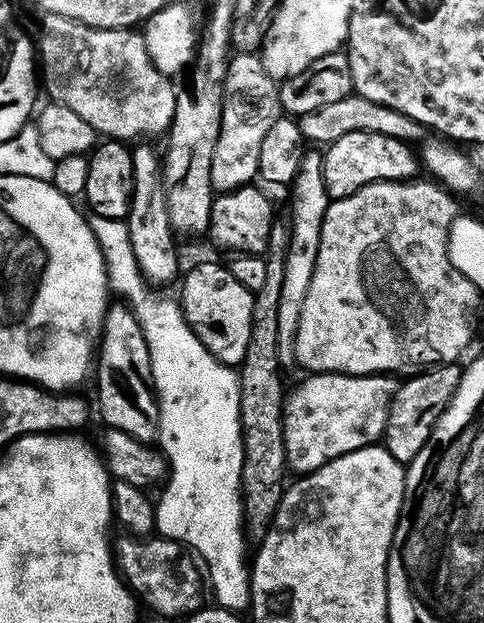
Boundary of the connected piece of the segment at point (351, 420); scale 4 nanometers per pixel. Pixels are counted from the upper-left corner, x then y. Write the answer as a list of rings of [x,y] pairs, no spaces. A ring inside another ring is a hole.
[[[317,372],[305,377],[282,401],[284,459],[291,471],[293,468],[296,474],[314,472],[342,454],[377,443],[383,437],[388,404],[398,387],[391,375],[347,376],[341,372]]]

